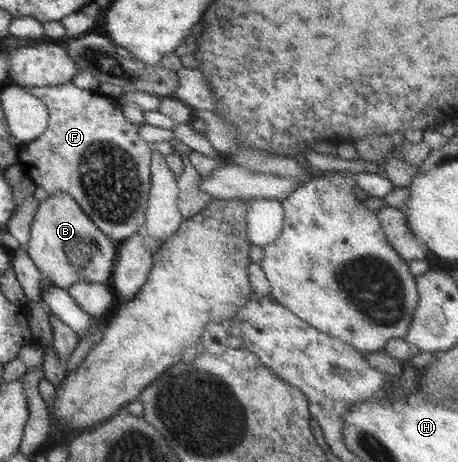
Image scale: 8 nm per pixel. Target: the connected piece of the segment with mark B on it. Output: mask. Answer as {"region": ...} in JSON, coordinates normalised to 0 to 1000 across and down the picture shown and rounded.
{"region":[[[127,416],[85,435],[74,485],[63,489],[66,517],[55,539],[92,597],[114,606],[114,615],[131,626],[148,626],[172,608],[216,610],[236,615],[253,574],[258,552],[258,526],[234,515],[207,483],[172,450],[172,444],[144,416]]]}

